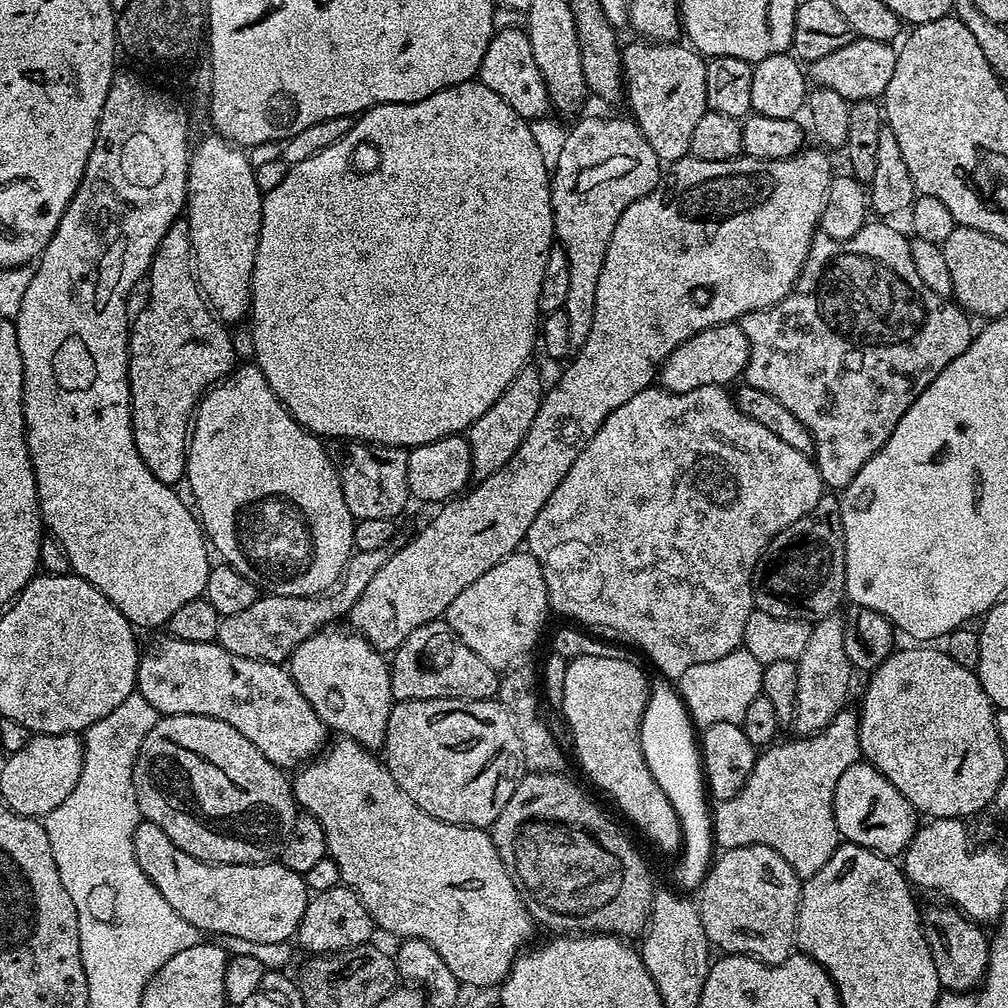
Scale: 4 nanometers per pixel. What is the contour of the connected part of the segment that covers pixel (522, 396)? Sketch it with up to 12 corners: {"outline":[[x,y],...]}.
{"outline":[[532,366],[468,427],[472,475],[514,458],[546,384]]}

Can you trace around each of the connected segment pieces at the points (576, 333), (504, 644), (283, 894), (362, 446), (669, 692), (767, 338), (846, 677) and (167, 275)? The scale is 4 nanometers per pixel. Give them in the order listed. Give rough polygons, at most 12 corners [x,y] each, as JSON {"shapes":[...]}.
{"shapes":[[[635,119],[567,129],[550,172],[579,350],[622,210],[660,183]],[[517,550],[454,602],[446,622],[507,670],[550,616],[540,563]],[[136,827],[146,878],[201,933],[291,941],[310,893],[282,863],[207,864]],[[357,443],[338,471],[356,520],[410,504],[403,448]],[[667,678],[640,727],[646,766],[678,814],[676,880],[699,889],[714,859],[697,729]],[[891,223],[817,231],[738,320],[843,490],[963,354]],[[827,616],[796,661],[794,728],[821,732],[845,711],[854,669],[844,620]],[[187,219],[131,321],[132,433],[158,482],[188,466],[196,394],[238,357],[192,266]]]}

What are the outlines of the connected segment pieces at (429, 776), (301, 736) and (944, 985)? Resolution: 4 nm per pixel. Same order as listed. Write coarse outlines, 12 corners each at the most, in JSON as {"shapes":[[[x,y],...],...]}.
{"shapes":[[[496,698],[393,703],[382,756],[447,824],[487,829],[526,772]],[[175,638],[141,655],[160,716],[218,718],[271,764],[330,729],[287,667]],[[947,903],[924,936],[941,989],[971,992],[988,970],[990,936]]]}

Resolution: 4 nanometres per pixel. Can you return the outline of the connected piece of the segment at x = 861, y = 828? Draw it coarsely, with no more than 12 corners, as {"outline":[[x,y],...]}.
{"outline":[[876,767],[834,786],[849,844],[889,858],[908,849],[918,813]]}

